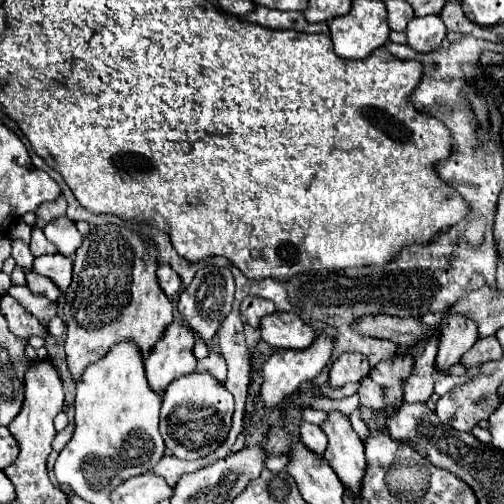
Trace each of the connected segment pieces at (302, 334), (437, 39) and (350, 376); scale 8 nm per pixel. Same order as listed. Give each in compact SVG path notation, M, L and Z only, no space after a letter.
M275 312L261 320L261 338L273 348L309 348L317 332L293 312Z
M423 16L423 18L413 18L407 24L407 40L409 46L417 52L433 52L441 46L441 42L447 36L445 24L439 16Z
M341 354L335 362L333 362L333 366L331 366L331 370L329 370L329 386L331 388L341 388L341 386L345 386L347 382L359 382L361 378L365 378L367 374L369 374L369 370L371 370L371 366L369 366L369 362L365 360L365 356L361 356L361 354Z

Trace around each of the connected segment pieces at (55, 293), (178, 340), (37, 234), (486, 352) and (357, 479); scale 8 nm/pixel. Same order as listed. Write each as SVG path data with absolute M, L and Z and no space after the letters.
M33 270L27 272L27 286L29 286L29 290L33 294L43 294L51 302L55 302L59 298L59 294L61 294L61 290L49 278L45 278L45 276L41 276L41 274L33 272Z
M173 320L163 336L157 342L157 348L145 360L147 382L159 396L165 394L167 386L187 374L195 372L197 358L193 356L195 336L181 324L181 320Z
M33 228L33 236L31 236L29 248L31 248L33 256L43 256L43 254L55 254L57 252L57 248L45 238L41 228Z
M489 336L485 340L477 340L475 346L461 358L463 366L475 366L475 364L485 364L489 360L499 360L503 356L503 348L497 342L495 336Z
M329 412L327 422L321 426L329 438L323 458L343 482L347 494L357 498L361 494L361 480L365 476L365 446L351 428L349 418L339 412Z

